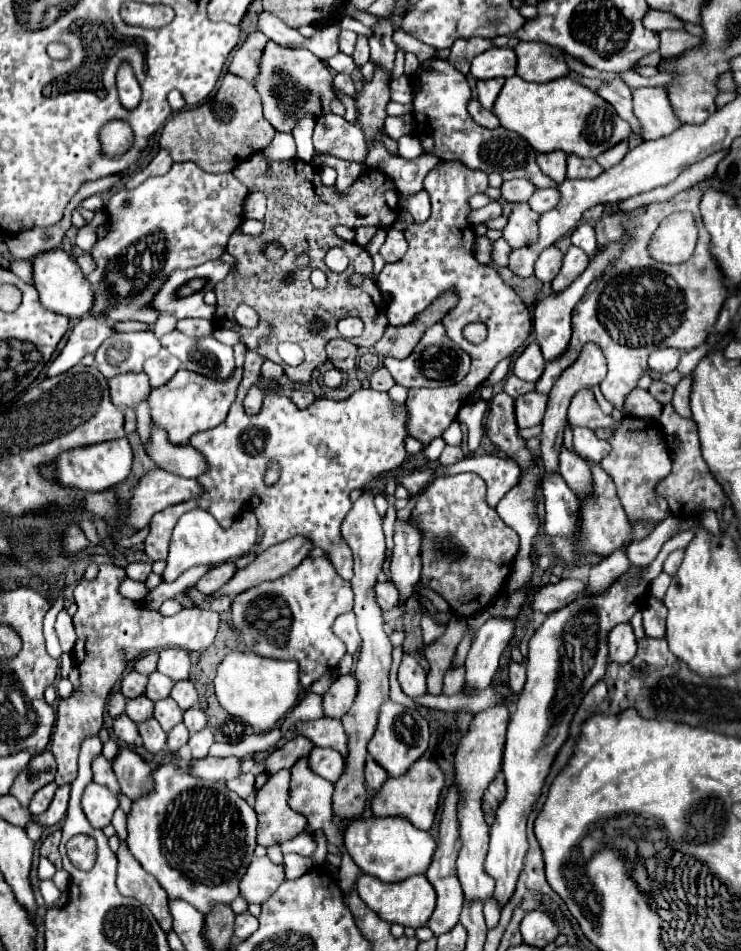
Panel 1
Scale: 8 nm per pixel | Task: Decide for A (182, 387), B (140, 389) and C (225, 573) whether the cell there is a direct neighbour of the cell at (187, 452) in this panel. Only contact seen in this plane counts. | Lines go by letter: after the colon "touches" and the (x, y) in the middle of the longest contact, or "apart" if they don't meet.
A: touches (167, 434)
B: apart
C: apart

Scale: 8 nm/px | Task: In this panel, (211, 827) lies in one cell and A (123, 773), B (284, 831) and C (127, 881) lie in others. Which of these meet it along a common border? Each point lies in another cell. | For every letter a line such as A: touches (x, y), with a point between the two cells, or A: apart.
A: touches (152, 786)
B: touches (256, 822)
C: touches (146, 870)

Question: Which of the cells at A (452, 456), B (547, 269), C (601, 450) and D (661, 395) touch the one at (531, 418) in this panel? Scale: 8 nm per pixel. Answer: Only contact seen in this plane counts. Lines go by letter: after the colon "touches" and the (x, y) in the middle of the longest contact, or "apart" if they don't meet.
A: apart
B: apart
C: apart
D: apart

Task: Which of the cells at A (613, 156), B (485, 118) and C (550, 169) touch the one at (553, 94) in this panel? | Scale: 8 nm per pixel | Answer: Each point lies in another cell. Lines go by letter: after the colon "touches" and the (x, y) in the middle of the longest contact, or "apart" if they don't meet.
A: touches (610, 148)
B: touches (496, 116)
C: touches (553, 150)

